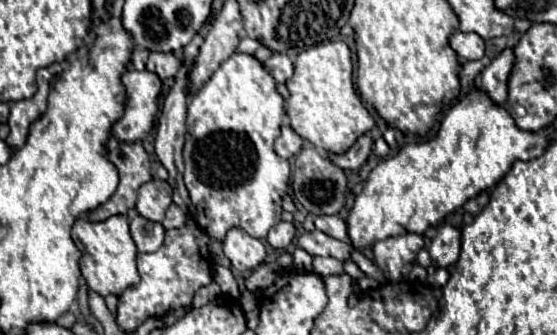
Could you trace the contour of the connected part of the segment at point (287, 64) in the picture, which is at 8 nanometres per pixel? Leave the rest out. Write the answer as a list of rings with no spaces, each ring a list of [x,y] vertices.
[[[274,53],[266,63],[264,63],[266,71],[278,81],[278,83],[284,83],[288,77],[292,77],[292,71],[294,71],[294,65],[290,61],[290,57],[286,53]]]

